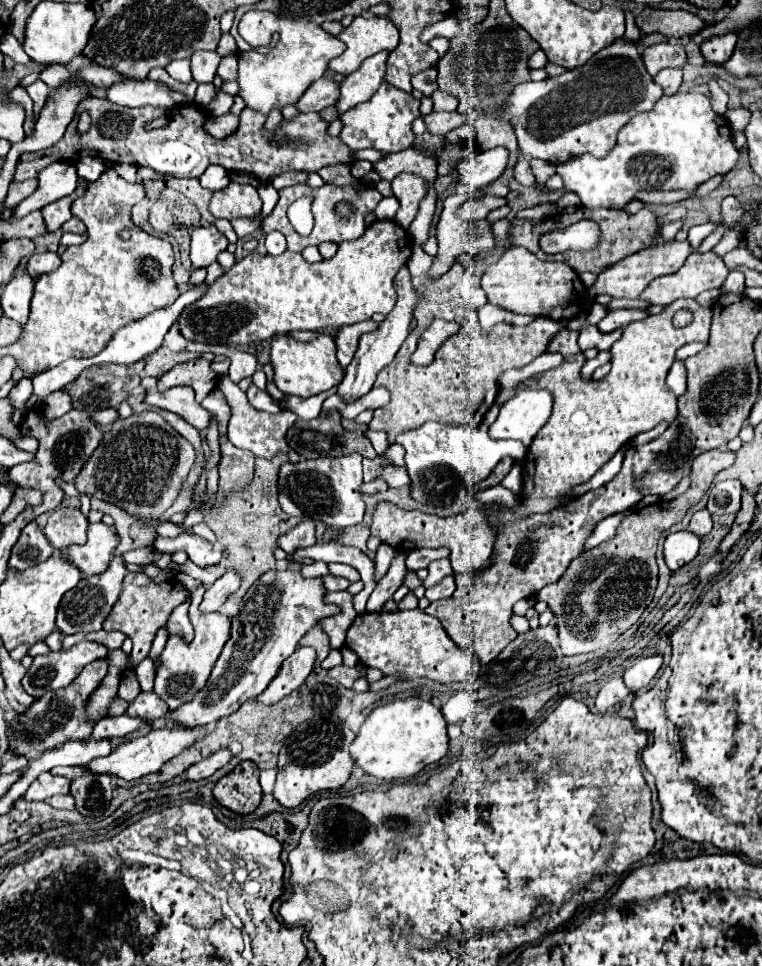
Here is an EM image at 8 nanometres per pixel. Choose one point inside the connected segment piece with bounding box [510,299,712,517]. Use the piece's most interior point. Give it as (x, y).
(591, 420)

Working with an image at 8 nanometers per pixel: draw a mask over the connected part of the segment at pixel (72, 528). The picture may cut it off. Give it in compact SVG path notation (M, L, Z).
M60 507L50 515L44 527L44 535L56 551L62 551L70 545L84 545L86 527L88 521L80 509Z

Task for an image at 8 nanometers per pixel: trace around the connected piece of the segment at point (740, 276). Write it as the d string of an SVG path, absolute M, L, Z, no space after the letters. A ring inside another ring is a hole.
M731 270L721 290L727 293L743 294L745 290L745 275L739 270Z

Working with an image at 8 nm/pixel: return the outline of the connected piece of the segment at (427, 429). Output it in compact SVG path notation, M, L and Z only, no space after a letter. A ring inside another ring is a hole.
M430 421L420 429L398 433L394 443L400 443L406 449L404 461L410 475L410 497L414 501L434 507L450 505L460 487L470 487L486 479L502 457L512 457L514 461L518 461L518 457L524 457L524 445L520 441L490 439L484 423L450 427Z

